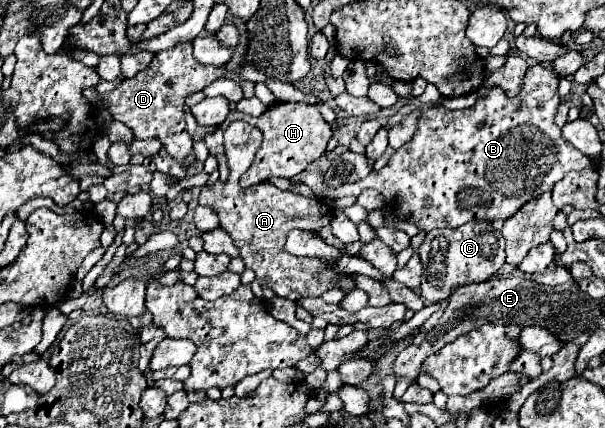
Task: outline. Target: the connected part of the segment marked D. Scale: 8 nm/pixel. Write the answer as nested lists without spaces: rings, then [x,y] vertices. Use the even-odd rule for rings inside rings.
[[[177,44],[177,48],[157,52],[157,56],[145,70],[141,70],[133,78],[123,78],[115,90],[99,94],[97,100],[89,104],[95,108],[95,104],[101,102],[115,120],[123,122],[127,128],[133,130],[137,140],[159,138],[167,154],[175,160],[181,160],[191,154],[193,146],[193,140],[185,128],[183,100],[193,92],[205,90],[211,82],[227,76],[227,72],[227,66],[197,62],[191,44]]]

